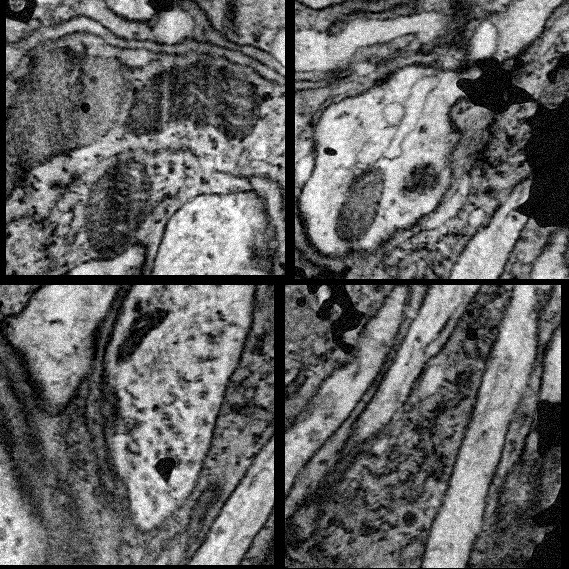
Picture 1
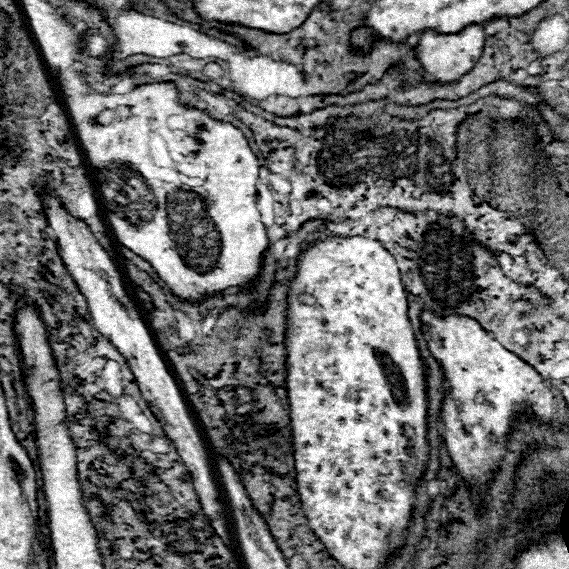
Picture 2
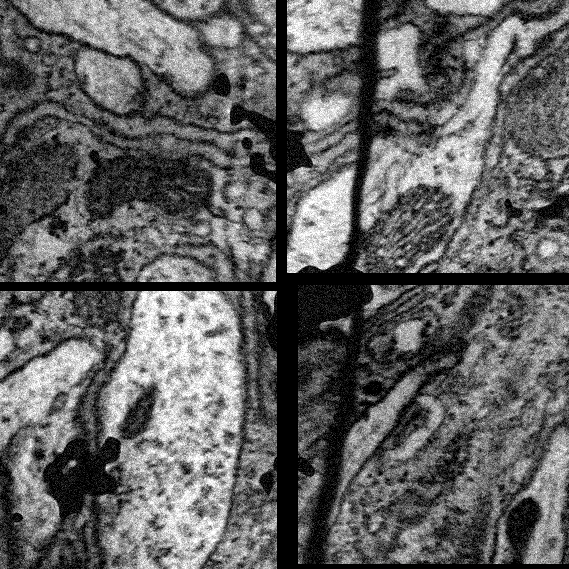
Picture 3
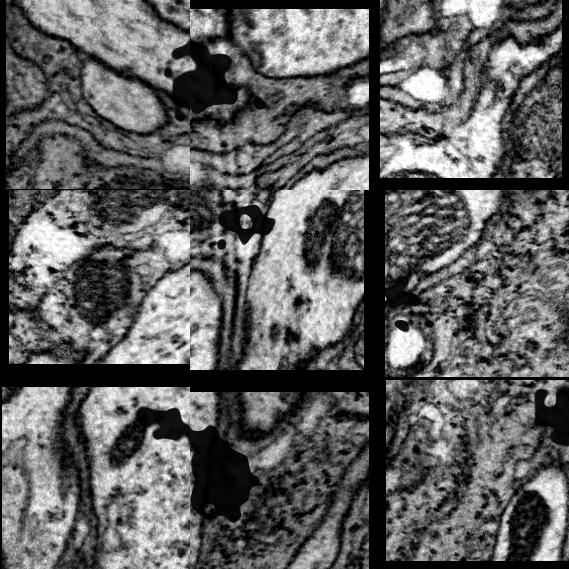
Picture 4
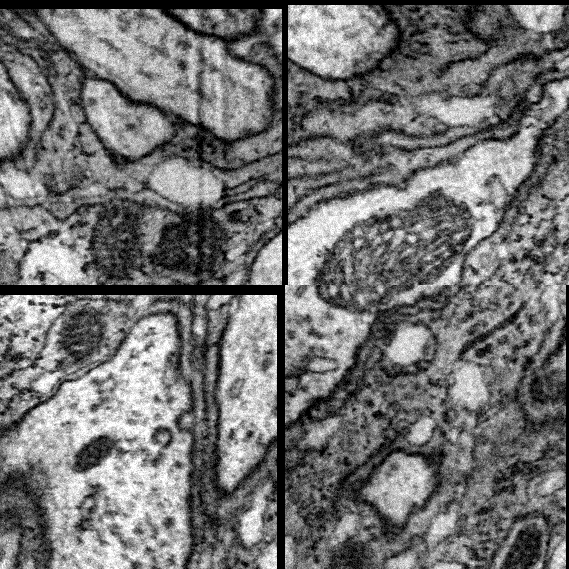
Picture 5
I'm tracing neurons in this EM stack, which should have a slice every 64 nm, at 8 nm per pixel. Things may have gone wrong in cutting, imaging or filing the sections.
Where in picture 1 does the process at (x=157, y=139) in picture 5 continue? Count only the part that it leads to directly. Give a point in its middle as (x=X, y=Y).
(x=137, y=0)

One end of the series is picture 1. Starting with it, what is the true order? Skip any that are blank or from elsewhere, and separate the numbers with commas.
1, 2, 3, 4, 5

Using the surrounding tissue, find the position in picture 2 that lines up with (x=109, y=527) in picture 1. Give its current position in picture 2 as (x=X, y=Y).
(x=394, y=565)

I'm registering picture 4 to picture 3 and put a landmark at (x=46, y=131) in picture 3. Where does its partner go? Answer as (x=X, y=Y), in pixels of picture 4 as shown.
(x=48, y=137)

